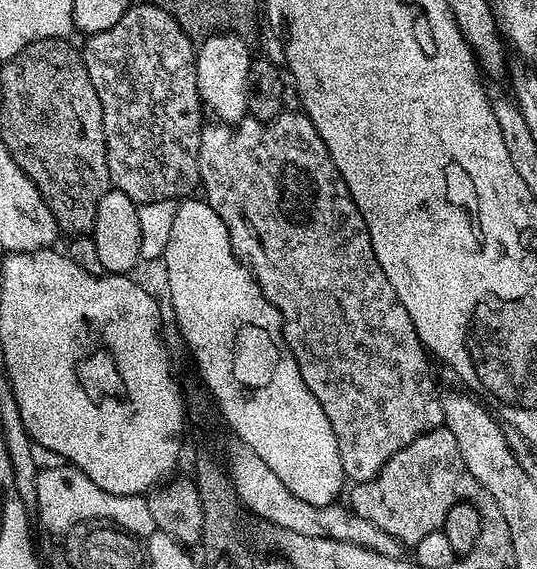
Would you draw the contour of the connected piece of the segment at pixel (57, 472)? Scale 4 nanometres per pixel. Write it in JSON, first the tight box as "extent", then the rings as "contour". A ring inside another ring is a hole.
{"extent":[36,465,156,541],"contour":[[[69,465],[39,471],[36,477],[36,514],[43,529],[59,537],[69,535],[76,525],[97,519],[115,523],[139,541],[144,541],[156,530],[152,512],[143,496],[104,493],[104,489],[100,489],[100,485],[89,479],[79,467]]]}

